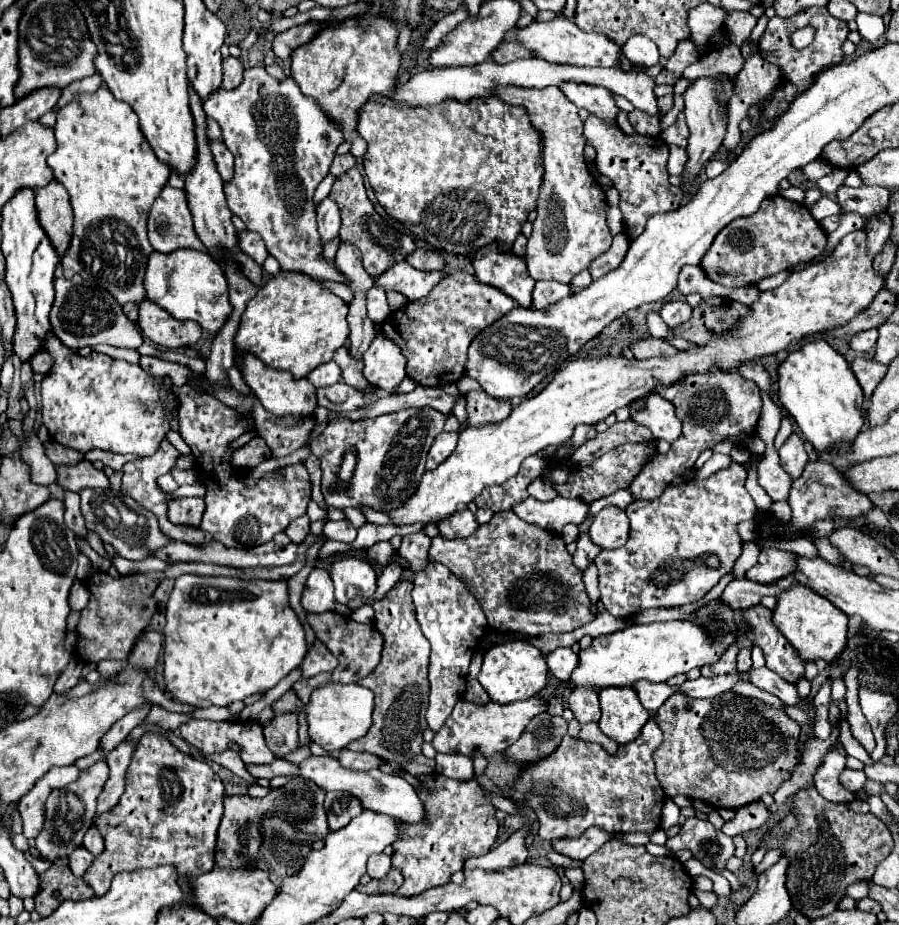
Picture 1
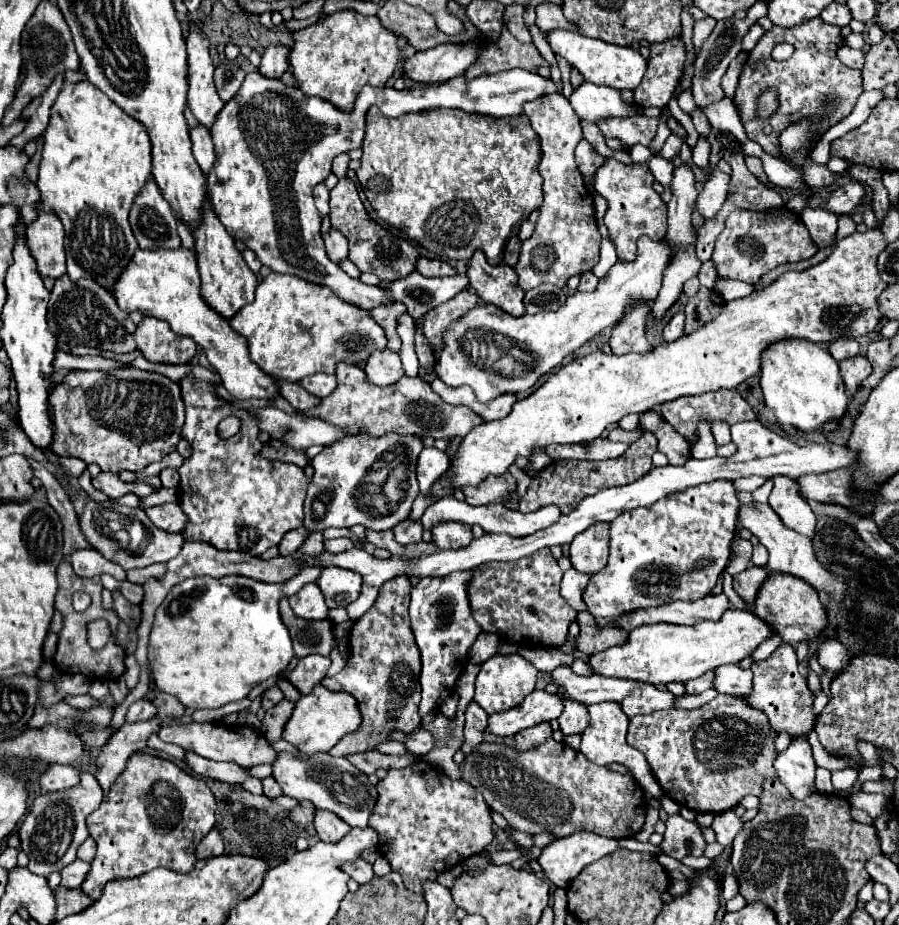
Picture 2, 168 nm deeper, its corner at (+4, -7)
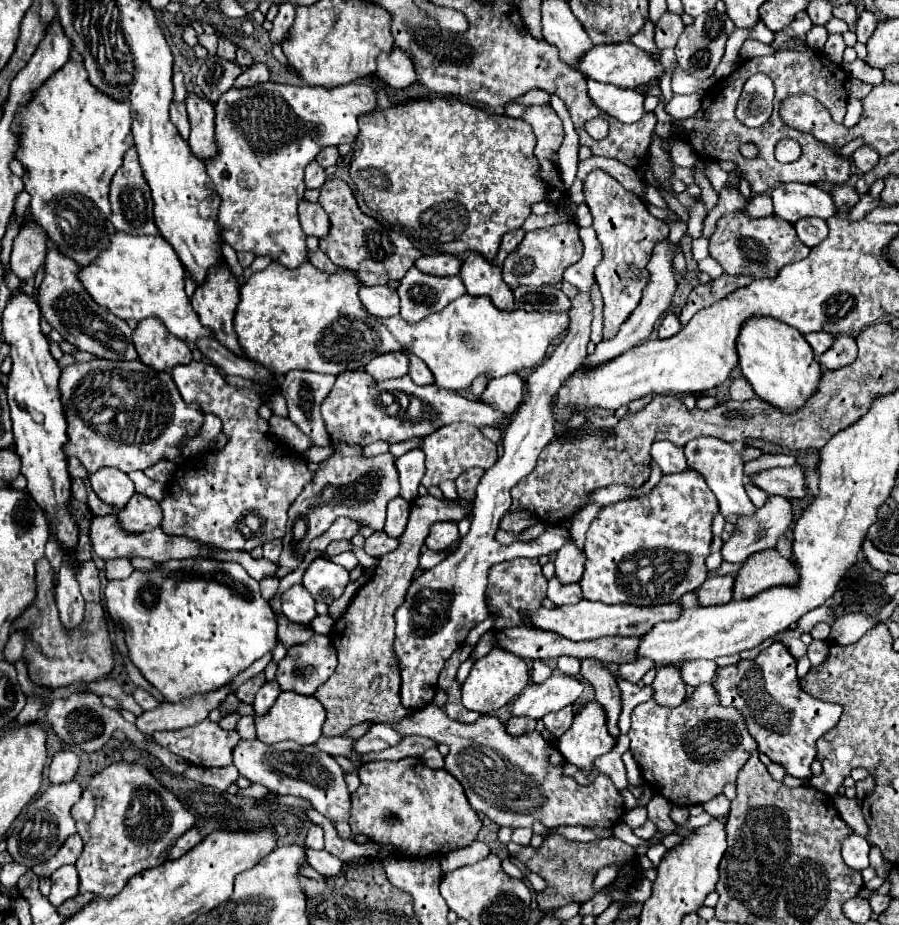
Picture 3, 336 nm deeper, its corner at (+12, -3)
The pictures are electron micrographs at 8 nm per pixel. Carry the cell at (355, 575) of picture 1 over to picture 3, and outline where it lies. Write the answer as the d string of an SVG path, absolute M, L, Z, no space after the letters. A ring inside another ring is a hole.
M315 558L307 566L301 584L311 592L315 602L331 604L349 584L349 572L327 558Z

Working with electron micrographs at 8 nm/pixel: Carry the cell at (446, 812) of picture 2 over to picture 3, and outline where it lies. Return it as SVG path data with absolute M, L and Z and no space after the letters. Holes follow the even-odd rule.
M419 758L367 762L359 768L359 780L361 786L351 794L351 832L365 834L377 844L393 844L405 858L465 848L481 830L481 820L465 798L463 786L443 768L427 768Z

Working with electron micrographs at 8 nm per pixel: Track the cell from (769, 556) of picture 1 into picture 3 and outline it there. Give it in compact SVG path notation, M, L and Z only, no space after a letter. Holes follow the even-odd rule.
M711 576L697 590L699 606L727 604L733 598L733 576Z

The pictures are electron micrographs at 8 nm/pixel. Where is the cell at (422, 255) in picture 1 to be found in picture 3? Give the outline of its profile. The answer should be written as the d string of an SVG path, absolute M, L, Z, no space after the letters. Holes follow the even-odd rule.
M435 254L435 256L421 256L415 266L431 276L455 276L461 270L461 260L451 254Z

